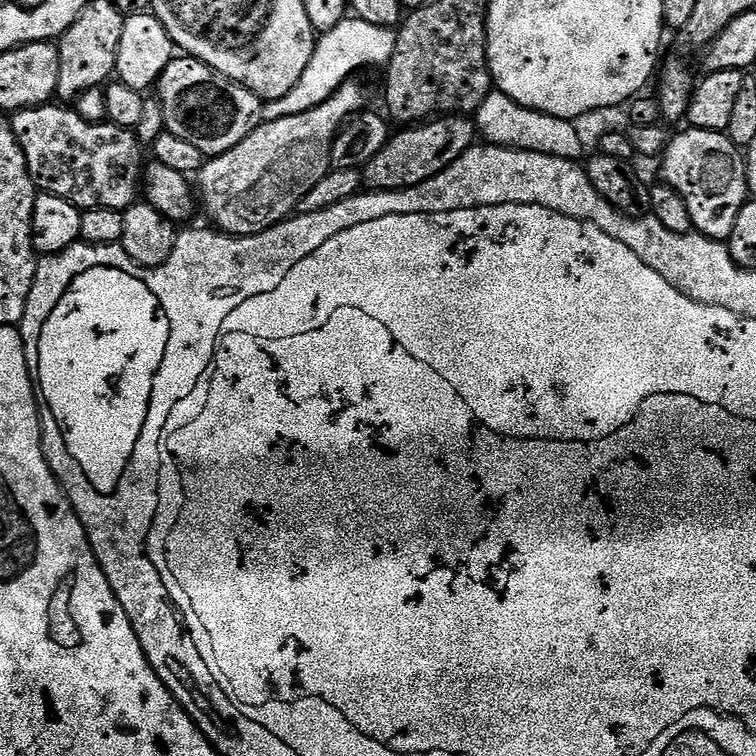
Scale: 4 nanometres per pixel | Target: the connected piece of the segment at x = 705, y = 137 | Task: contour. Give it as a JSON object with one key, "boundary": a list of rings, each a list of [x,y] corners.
{"boundary":[[[691,126],[685,127],[685,132],[680,132],[671,137],[668,147],[665,148],[662,159],[659,161],[663,183],[678,190],[692,211],[692,227],[699,235],[708,237],[709,240],[727,241],[734,230],[734,222],[738,222],[738,214],[742,206],[748,203],[750,193],[748,190],[748,169],[741,149],[727,136],[727,133],[702,130]]]}

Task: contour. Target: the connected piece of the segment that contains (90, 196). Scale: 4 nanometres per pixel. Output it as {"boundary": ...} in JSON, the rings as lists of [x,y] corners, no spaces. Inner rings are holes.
{"boundary":[[[56,102],[11,113],[10,123],[14,138],[24,152],[30,178],[43,195],[57,196],[81,210],[113,208],[123,212],[125,208],[137,203],[142,192],[146,148],[140,143],[133,129],[119,128],[111,122],[86,122],[86,118],[82,118],[71,107],[61,106]]]}

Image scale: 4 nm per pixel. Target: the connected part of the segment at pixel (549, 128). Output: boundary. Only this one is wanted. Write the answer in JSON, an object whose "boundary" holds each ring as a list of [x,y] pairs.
{"boundary":[[[494,90],[487,96],[485,102],[474,114],[474,119],[479,135],[483,139],[485,137],[487,139],[485,141],[493,147],[542,153],[550,157],[558,157],[573,162],[579,161],[585,153],[573,121],[524,108],[498,90]]]}

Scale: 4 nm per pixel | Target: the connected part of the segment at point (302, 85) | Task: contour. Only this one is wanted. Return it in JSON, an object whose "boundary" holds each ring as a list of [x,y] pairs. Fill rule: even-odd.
{"boundary":[[[346,18],[329,32],[317,39],[316,49],[310,58],[310,66],[298,78],[294,90],[277,100],[269,100],[263,105],[262,116],[265,121],[297,116],[306,110],[314,110],[322,102],[329,100],[347,80],[353,79],[363,68],[372,68],[375,64],[387,65],[394,54],[396,32],[391,28],[370,26],[355,18]]]}

